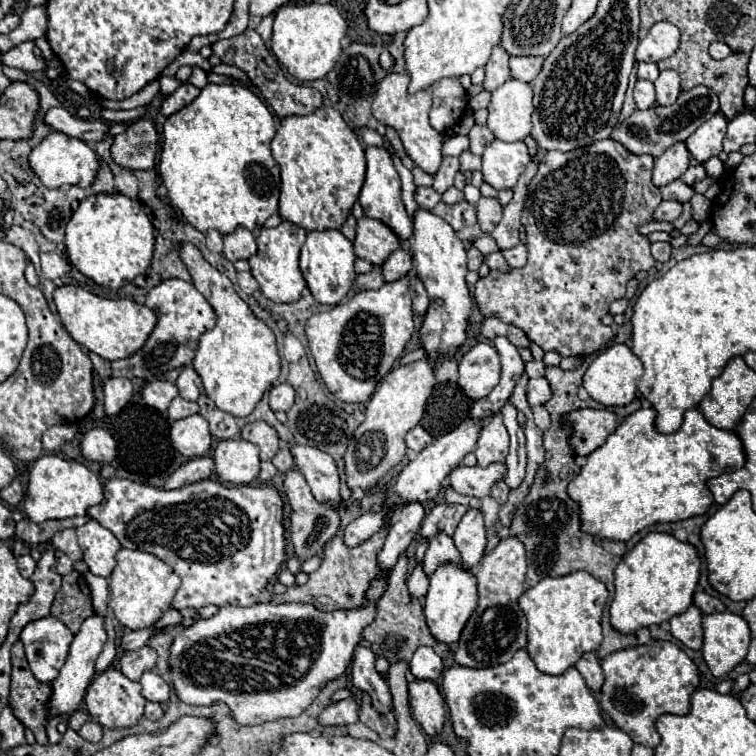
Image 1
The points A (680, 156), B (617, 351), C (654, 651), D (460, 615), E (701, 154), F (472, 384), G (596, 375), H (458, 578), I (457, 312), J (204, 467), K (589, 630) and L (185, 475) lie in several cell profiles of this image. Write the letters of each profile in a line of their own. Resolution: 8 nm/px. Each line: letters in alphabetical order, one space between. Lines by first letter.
A
B G
C
D H
E
F
I
J L
K

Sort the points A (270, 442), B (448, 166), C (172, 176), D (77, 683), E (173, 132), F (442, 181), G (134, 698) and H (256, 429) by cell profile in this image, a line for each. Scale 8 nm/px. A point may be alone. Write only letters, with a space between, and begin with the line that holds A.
A H
B F
C E
D
G

